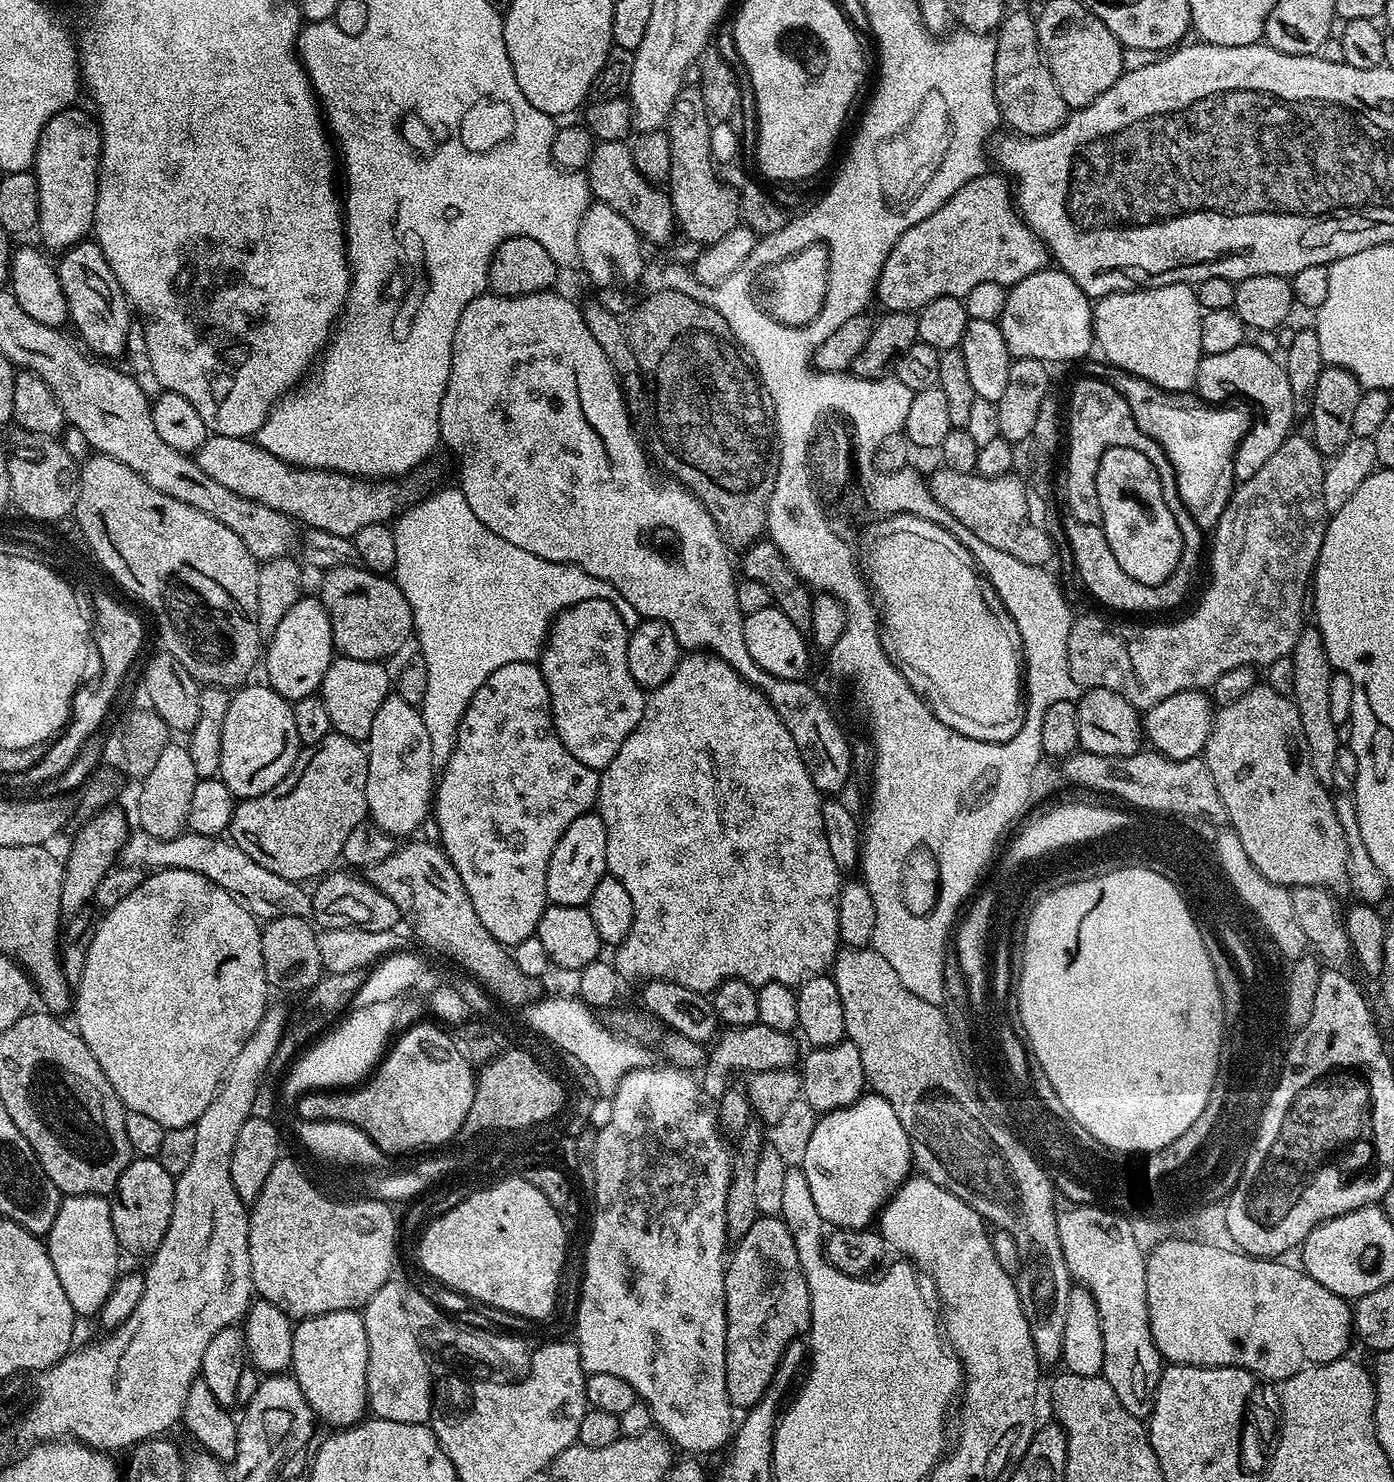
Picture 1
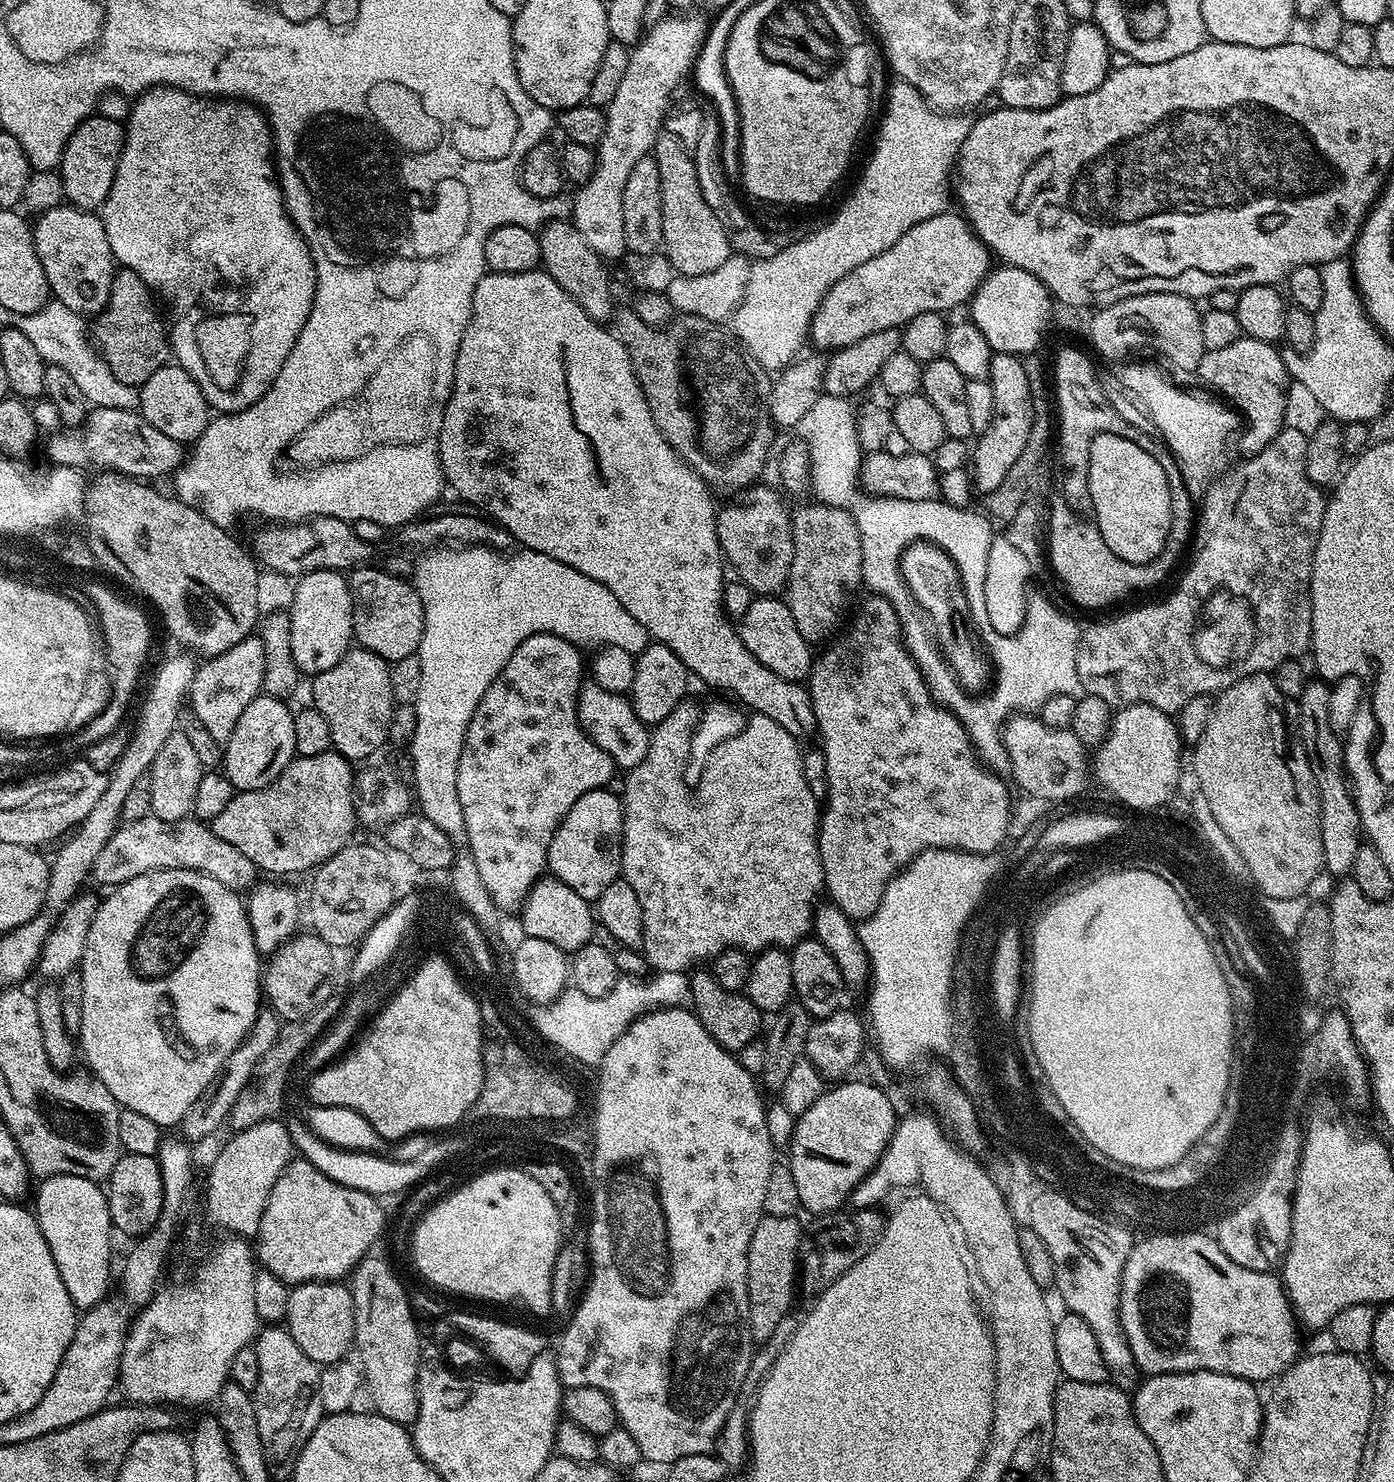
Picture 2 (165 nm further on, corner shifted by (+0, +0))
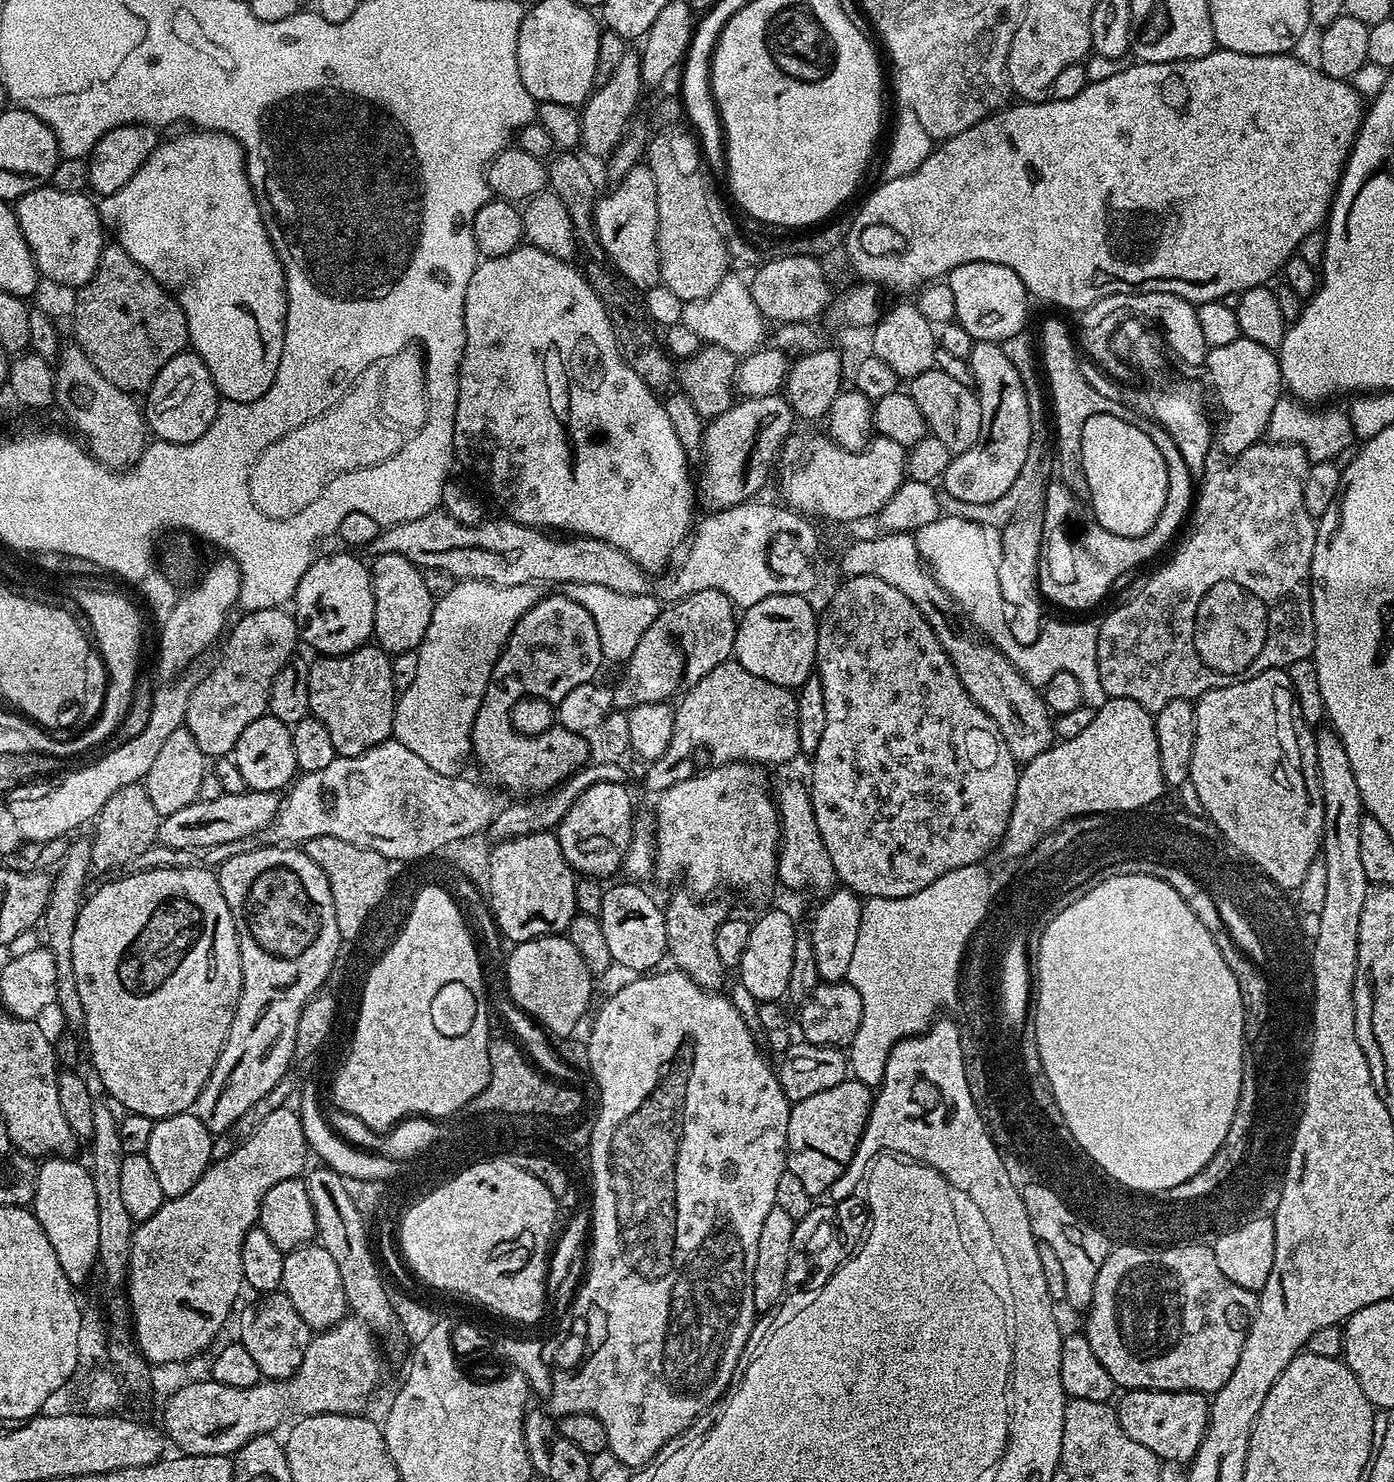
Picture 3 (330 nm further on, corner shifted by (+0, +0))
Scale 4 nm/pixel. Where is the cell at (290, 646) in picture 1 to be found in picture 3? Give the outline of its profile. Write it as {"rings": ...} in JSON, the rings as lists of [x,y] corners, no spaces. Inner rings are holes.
{"rings":[[[348,550],[332,552],[329,556],[317,555],[312,564],[302,574],[294,597],[296,630],[301,641],[304,640],[320,656],[344,656],[356,648],[369,643],[374,626],[374,594],[372,593],[372,574],[367,563],[359,560],[359,555]]]}

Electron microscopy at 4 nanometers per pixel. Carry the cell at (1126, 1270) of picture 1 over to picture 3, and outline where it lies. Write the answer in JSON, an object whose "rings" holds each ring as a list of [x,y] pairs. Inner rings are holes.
{"rings":[[[1039,1182],[1026,1185],[1022,1188],[1022,1195],[1032,1233],[1037,1241],[1050,1246],[1050,1250],[1054,1250],[1060,1259],[1066,1277],[1067,1307],[1087,1310],[1094,1294],[1094,1284],[1098,1282],[1098,1270],[1102,1270],[1102,1262],[1106,1262],[1109,1253],[1105,1249],[1104,1239],[1093,1232],[1087,1220],[1070,1214],[1067,1201],[1047,1185]]]}

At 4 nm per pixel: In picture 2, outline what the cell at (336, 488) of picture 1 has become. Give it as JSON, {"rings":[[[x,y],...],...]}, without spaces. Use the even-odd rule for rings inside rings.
{"rings":[[[95,407],[80,426],[63,427],[47,440],[46,454],[57,467],[96,468],[92,470],[117,472],[145,482],[156,482],[159,476],[171,477],[186,459],[185,445],[150,426],[138,410]]]}

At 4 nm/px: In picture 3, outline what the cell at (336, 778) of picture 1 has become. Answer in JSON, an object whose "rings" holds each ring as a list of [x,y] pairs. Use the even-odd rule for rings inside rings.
{"rings":[[[274,792],[230,793],[213,800],[195,800],[190,806],[163,817],[160,822],[159,843],[166,847],[216,846],[234,842],[262,830],[276,816],[281,797]]]}

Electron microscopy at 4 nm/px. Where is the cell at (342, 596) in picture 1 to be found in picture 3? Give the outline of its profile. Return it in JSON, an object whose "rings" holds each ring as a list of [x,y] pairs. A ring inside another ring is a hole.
{"rings":[[[382,554],[371,561],[372,593],[374,594],[375,643],[389,654],[415,652],[430,626],[434,597],[426,590],[419,564],[402,558],[402,554]]]}

